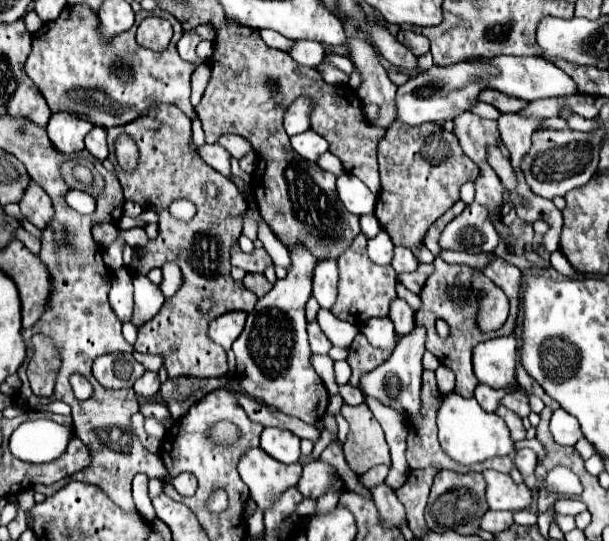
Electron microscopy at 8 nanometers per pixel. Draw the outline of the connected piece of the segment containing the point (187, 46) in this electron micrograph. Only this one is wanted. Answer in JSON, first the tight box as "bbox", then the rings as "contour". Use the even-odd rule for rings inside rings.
{"bbox":[178,32,204,68],"contour":[[[184,32],[184,36],[182,36],[180,42],[178,42],[178,52],[180,52],[180,56],[182,56],[186,62],[194,64],[196,68],[198,68],[200,64],[204,64],[204,60],[196,54],[196,44],[201,40],[202,38],[200,36],[196,36],[196,34],[192,34],[192,32]]]}

